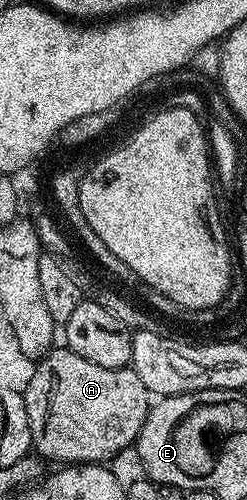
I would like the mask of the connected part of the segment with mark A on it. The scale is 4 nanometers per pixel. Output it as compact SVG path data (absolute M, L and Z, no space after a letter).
M65 348L51 349L50 353L35 365L34 375L32 376L31 383L28 384L24 397L26 400L26 407L28 408L28 428L30 429L30 440L33 449L37 451L43 459L49 460L49 458L51 458L52 461L58 462L54 464L109 463L109 458L116 457L121 450L126 450L129 446L131 449L131 447L137 443L138 433L152 405L152 395L150 391L144 388L140 376L136 376L136 372L130 366L125 366L124 368L100 368L100 364L92 364L92 360L84 360L84 356L76 356L76 352L72 352Z

